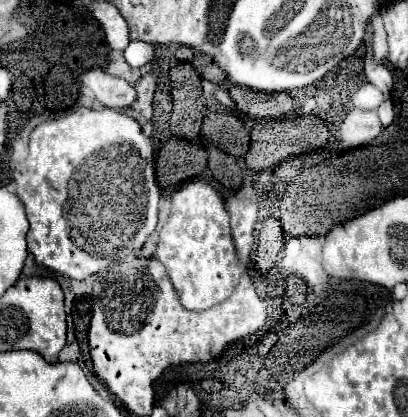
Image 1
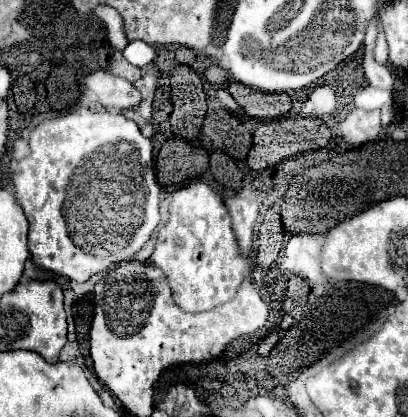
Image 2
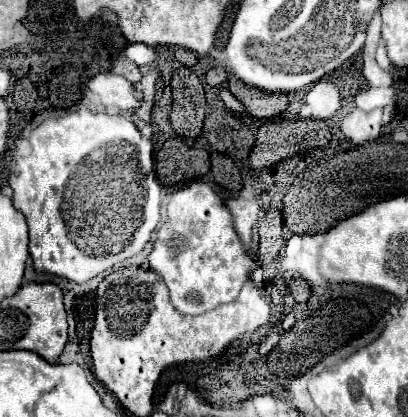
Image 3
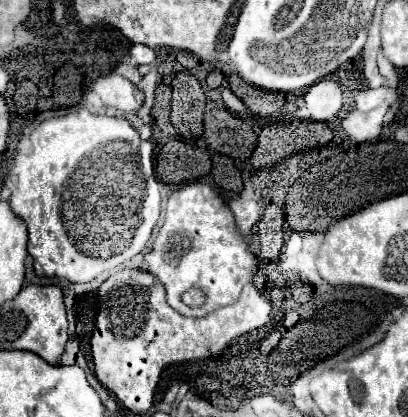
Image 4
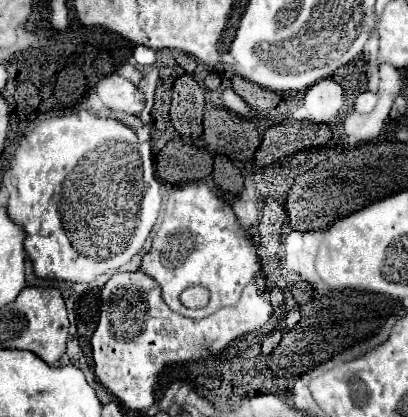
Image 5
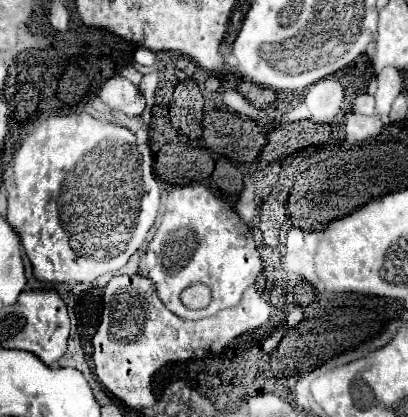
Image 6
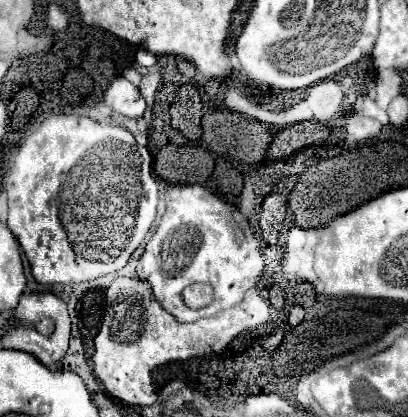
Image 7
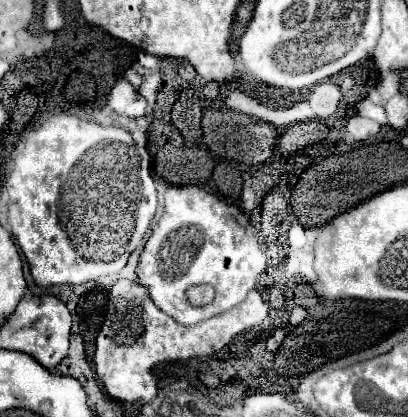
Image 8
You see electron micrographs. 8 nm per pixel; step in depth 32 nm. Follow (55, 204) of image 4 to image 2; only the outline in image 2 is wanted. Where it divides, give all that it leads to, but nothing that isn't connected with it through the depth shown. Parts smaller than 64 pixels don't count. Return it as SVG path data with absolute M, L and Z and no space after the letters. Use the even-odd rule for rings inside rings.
M78 108L72 114L38 124L30 134L30 148L30 156L16 162L12 184L16 202L30 224L28 250L38 268L76 282L86 282L90 276L142 250L160 220L158 202L162 186L154 174L152 142L142 136L134 120L122 114Z

